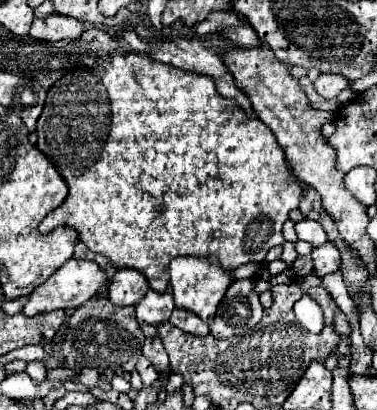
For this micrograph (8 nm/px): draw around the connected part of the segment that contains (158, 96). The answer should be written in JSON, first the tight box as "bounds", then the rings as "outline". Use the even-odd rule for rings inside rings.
{"bounds":[36,52,304,292],"outline":[[[112,52],[110,60],[98,60],[92,66],[78,66],[70,72],[66,72],[50,90],[46,96],[44,110],[38,118],[36,126],[38,134],[38,148],[50,158],[50,162],[58,168],[58,172],[64,176],[64,180],[70,186],[70,192],[66,200],[48,212],[48,216],[40,222],[40,232],[48,234],[58,226],[72,226],[80,240],[92,250],[98,252],[106,258],[116,268],[136,268],[140,270],[148,282],[150,288],[156,292],[164,292],[170,282],[168,274],[168,264],[172,258],[178,256],[198,256],[198,258],[208,258],[216,256],[222,266],[226,268],[238,268],[248,262],[258,262],[264,260],[268,250],[274,246],[282,246],[282,224],[288,220],[290,210],[298,208],[298,202],[304,196],[304,188],[296,178],[292,178],[286,160],[284,160],[284,150],[276,142],[272,130],[260,122],[258,118],[246,114],[238,102],[222,98],[214,86],[214,80],[202,74],[190,74],[184,72],[172,64],[162,64],[162,62],[152,62],[146,54],[136,54],[136,52]]]}

